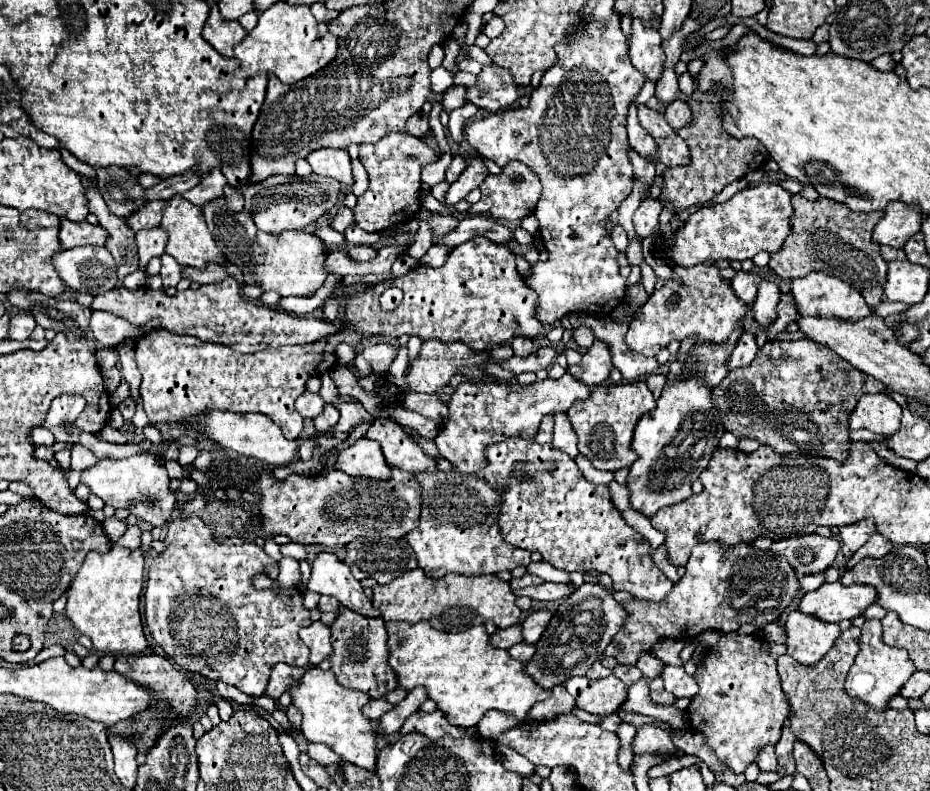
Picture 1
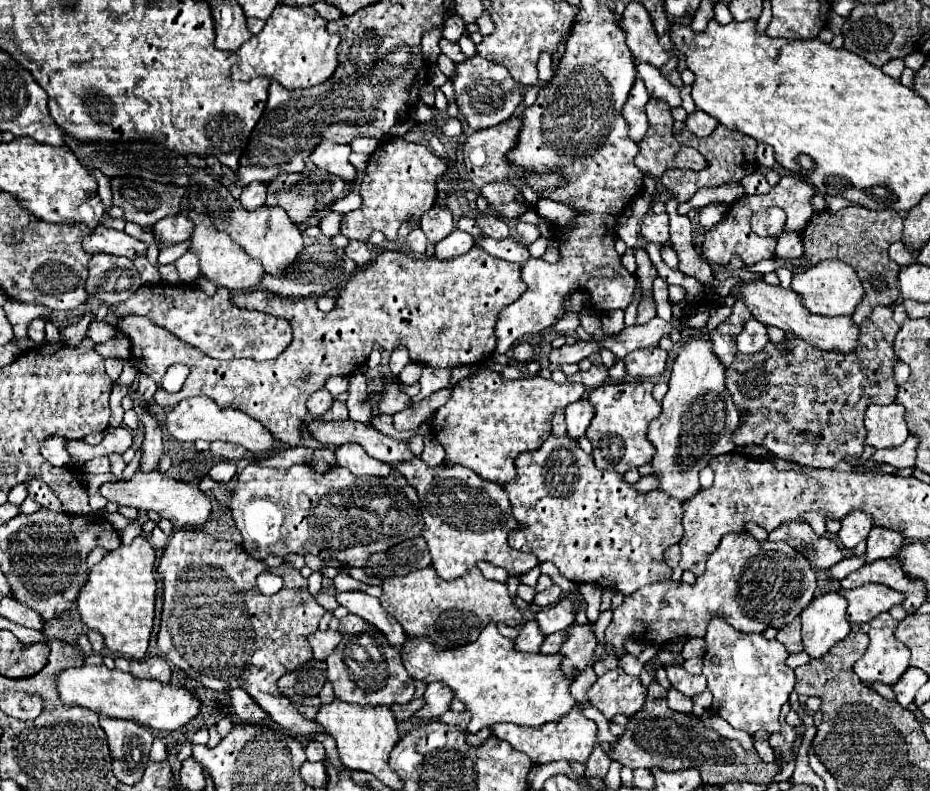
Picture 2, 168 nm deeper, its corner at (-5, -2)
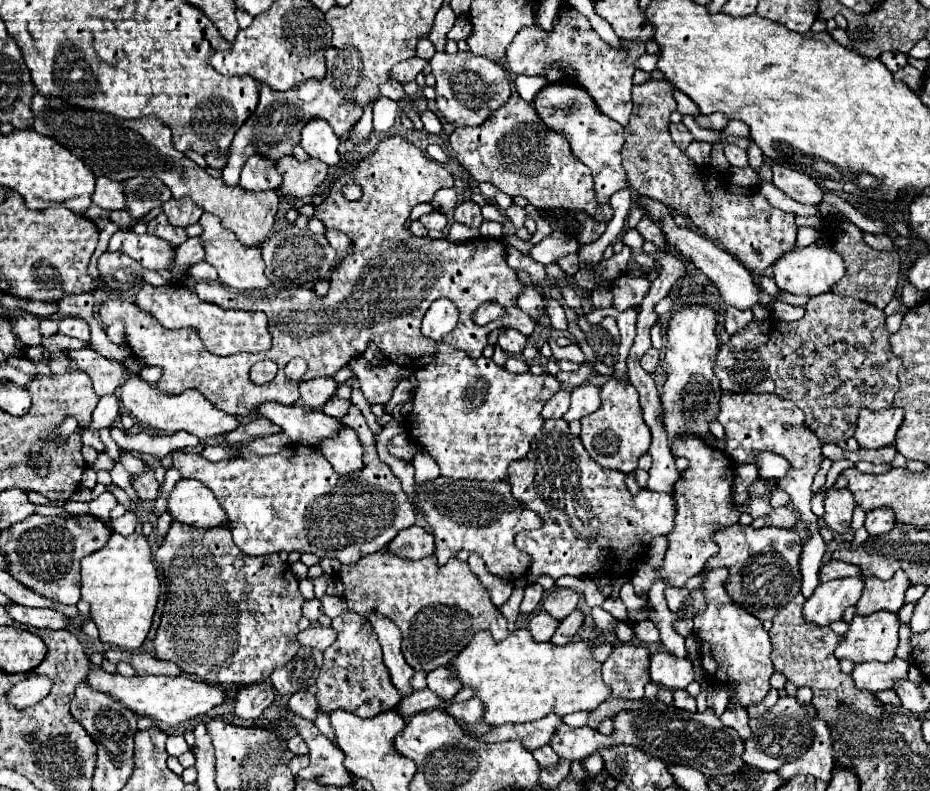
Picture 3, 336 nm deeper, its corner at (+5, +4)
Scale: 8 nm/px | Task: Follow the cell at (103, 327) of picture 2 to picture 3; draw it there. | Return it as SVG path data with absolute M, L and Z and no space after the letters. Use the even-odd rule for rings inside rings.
M62 318L58 322L58 332L60 334L66 334L66 336L74 336L74 338L78 338L82 342L88 342L90 340L88 324L82 318Z

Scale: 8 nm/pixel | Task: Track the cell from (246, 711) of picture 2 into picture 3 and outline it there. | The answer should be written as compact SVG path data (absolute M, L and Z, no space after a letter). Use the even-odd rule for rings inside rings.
M268 682L240 686L234 698L234 714L238 718L258 718L274 702L274 688Z

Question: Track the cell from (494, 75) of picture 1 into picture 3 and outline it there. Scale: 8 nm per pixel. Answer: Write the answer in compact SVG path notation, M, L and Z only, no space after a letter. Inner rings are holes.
M436 52L430 66L436 78L436 106L440 114L454 126L480 126L512 96L506 70L488 58L474 56L472 52L456 52L452 56L446 52Z

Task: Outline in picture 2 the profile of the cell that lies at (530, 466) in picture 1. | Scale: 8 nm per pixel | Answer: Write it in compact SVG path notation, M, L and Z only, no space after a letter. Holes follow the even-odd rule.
M568 434L566 436L550 436L540 450L536 452L528 452L528 454L522 454L518 460L516 460L516 478L504 486L506 494L510 496L510 502L512 502L512 512L516 516L516 520L522 524L520 530L514 530L510 534L510 546L516 548L516 550L522 550L522 552L532 552L538 556L540 562L552 562L558 572L566 578L566 580L572 580L576 584L582 584L582 582L592 582L592 584L598 584L602 588L612 588L612 590L618 590L622 594L632 594L636 592L638 588L642 586L648 586L648 584L654 584L654 582L662 582L662 580L670 580L672 576L672 568L664 562L664 550L672 544L678 544L684 530L682 530L682 502L670 498L666 492L662 490L654 490L654 492L648 492L648 494L640 494L636 490L634 484L628 484L624 480L622 474L618 472L610 472L610 470L600 470L594 466L592 462L592 456L586 454L580 446L578 446L578 440L570 438Z

